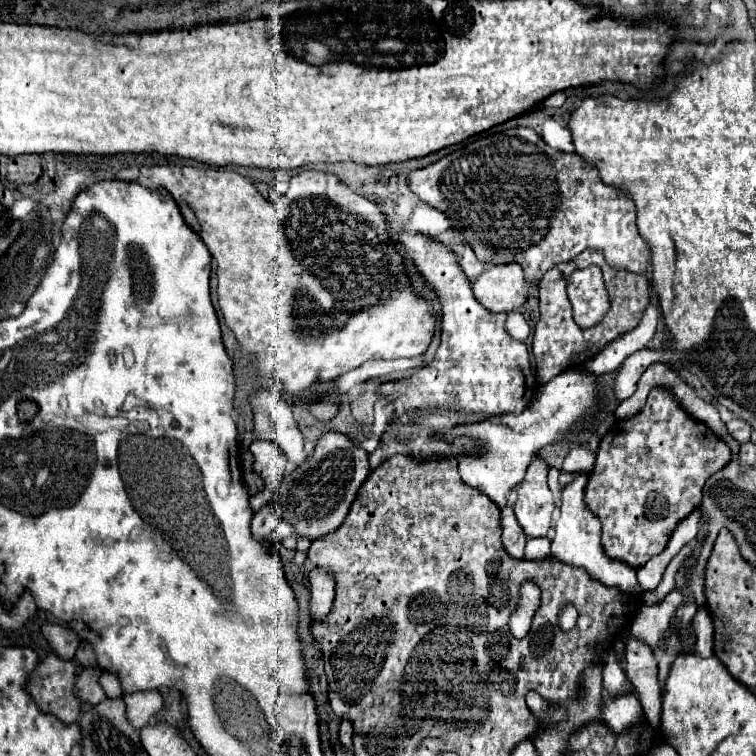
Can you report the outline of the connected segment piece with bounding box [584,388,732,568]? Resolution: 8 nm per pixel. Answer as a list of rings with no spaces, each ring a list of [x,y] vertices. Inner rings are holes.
[[[652,390],[646,406],[628,420],[616,420],[602,436],[596,452],[596,464],[586,486],[586,504],[602,522],[602,548],[612,560],[620,560],[632,568],[642,568],[652,556],[660,554],[680,520],[692,514],[702,502],[702,490],[710,476],[720,472],[732,454],[708,426],[690,418],[668,390]]]

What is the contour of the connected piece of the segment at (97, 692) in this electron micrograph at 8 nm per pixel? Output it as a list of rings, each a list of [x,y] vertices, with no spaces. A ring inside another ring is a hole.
[[[89,668],[89,673],[82,673],[81,680],[78,680],[75,685],[74,694],[80,700],[84,700],[86,704],[96,704],[96,702],[106,700],[106,694],[104,694],[102,686],[98,684],[99,676],[99,670]]]

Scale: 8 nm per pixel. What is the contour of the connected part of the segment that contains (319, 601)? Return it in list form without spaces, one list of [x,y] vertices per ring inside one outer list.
[[[312,570],[308,574],[308,587],[312,590],[310,600],[310,614],[314,620],[320,620],[324,614],[328,614],[334,598],[334,577],[324,574],[322,570]]]

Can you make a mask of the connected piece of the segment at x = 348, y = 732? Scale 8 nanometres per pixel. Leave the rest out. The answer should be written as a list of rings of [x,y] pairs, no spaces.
[[[342,720],[340,728],[338,728],[338,740],[346,750],[352,748],[352,724],[348,720]]]

